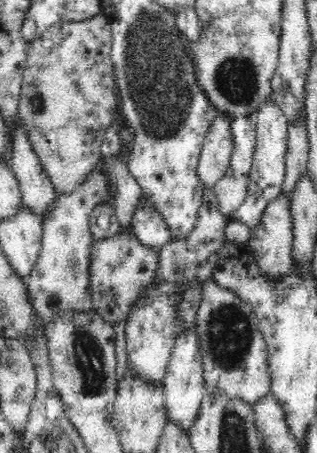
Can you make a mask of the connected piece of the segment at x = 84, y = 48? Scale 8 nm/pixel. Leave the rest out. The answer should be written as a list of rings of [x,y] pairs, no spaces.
[[[100,12],[88,20],[57,22],[27,44],[18,116],[56,194],[73,191],[101,162],[106,129],[116,122],[121,110],[111,65],[112,43],[110,21]]]

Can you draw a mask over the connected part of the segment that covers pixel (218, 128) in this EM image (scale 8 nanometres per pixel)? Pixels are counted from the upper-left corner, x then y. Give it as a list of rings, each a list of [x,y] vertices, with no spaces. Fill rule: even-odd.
[[[216,116],[208,129],[208,136],[201,150],[197,173],[204,187],[213,186],[224,176],[233,154],[231,118]]]

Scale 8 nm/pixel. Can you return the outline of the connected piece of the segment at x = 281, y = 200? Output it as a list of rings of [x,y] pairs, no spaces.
[[[284,193],[275,196],[264,208],[262,220],[258,226],[252,228],[248,243],[248,250],[254,255],[258,267],[262,269],[262,275],[266,279],[277,281],[287,275],[293,264],[293,219],[291,216],[291,201]]]

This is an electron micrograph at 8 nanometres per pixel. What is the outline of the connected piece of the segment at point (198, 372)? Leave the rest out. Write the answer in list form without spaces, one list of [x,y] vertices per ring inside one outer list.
[[[196,327],[189,328],[187,331],[179,334],[171,350],[166,376],[162,382],[168,419],[174,421],[174,423],[186,430],[188,434],[191,424],[196,420],[200,412],[202,397],[207,391],[198,342],[200,342],[200,339],[198,339]]]

